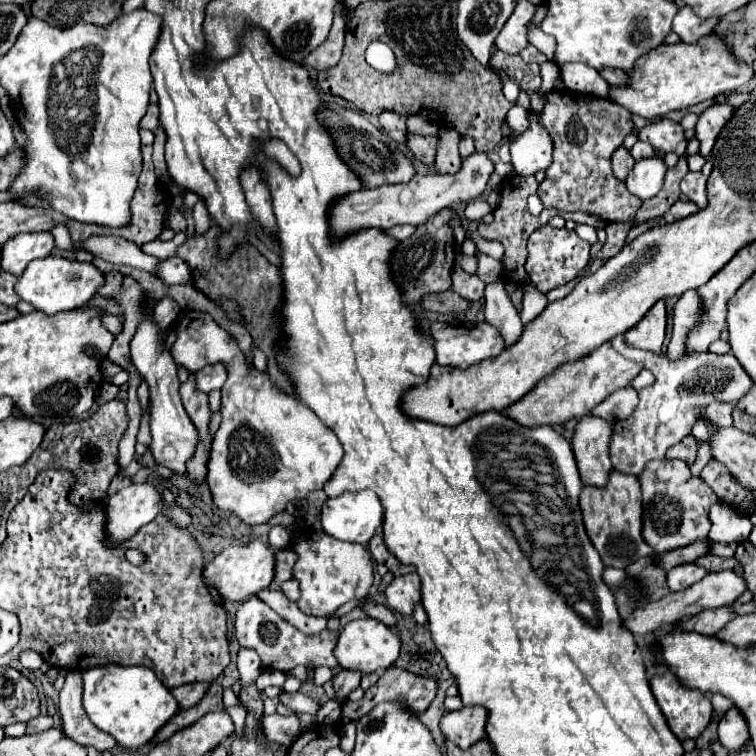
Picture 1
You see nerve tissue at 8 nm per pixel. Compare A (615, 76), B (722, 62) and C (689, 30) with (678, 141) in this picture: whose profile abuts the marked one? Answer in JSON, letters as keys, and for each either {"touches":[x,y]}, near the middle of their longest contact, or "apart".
{"A":"apart","B":{"touches":[658,118]},"C":"apart"}

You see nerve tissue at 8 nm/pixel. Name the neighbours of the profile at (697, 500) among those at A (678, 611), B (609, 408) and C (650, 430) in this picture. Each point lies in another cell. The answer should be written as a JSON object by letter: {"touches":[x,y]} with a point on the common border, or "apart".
{"A":"apart","B":"apart","C":{"touches":[650,462]}}

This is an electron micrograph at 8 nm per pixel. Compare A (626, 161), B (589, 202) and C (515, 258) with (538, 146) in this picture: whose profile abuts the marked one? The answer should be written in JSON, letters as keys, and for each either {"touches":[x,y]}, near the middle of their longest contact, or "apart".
{"A":"apart","B":{"touches":[550,139]},"C":{"touches":[524,176]}}

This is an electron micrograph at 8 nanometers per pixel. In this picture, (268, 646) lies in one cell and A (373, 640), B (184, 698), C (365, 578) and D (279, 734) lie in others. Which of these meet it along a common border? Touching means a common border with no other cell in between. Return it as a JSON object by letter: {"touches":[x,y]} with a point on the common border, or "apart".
{"A":{"touches":[334,649]},"B":"apart","C":{"touches":[331,630]},"D":"apart"}

